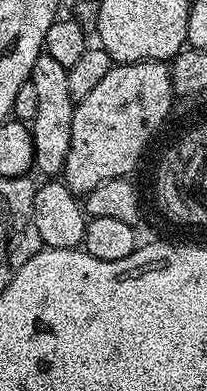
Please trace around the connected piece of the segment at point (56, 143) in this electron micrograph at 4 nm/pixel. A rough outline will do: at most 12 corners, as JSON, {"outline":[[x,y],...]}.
{"outline":[[44,51],[29,80],[34,168],[62,174],[73,135],[65,66]]}

